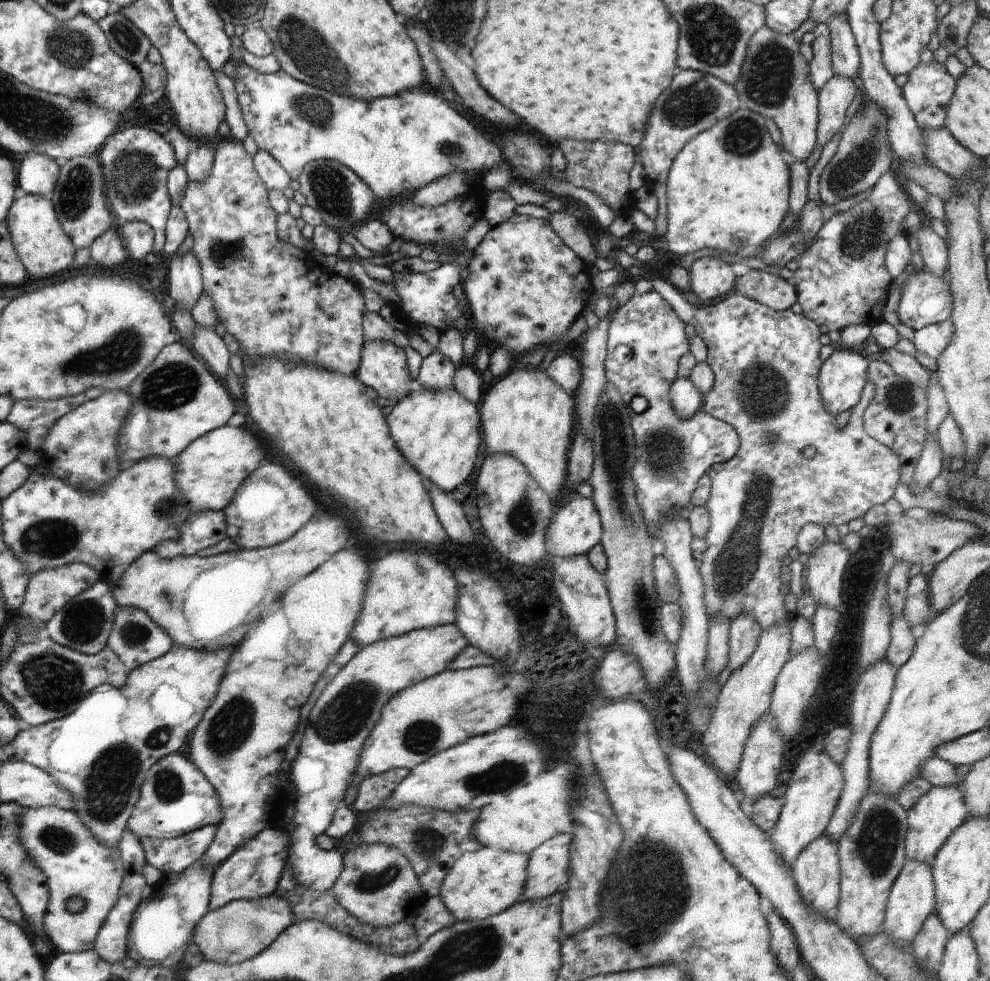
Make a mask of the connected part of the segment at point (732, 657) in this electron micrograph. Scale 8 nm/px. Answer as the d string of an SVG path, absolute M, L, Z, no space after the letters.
M744 612L731 620L727 667L732 672L738 670L754 654L762 631L762 626L750 612Z

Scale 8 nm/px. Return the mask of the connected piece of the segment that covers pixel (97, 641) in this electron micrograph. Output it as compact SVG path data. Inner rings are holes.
M106 580L94 582L90 588L86 588L76 598L66 602L54 614L52 620L44 624L46 634L49 634L50 638L57 641L58 644L72 648L76 652L88 655L100 652L106 646L106 638L112 628L114 608L116 608L114 597Z

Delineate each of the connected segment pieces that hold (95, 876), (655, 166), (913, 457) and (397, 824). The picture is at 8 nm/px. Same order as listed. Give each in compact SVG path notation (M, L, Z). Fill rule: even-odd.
M55 806L28 809L18 824L26 854L36 862L49 886L49 903L42 920L44 934L60 953L92 950L96 946L98 931L120 898L125 861L118 846L110 848L110 844L102 844L76 812ZM76 897L82 898L86 906L80 912L70 913L66 910L66 902Z
M693 70L682 71L674 76L670 86L654 102L642 142L633 149L635 159L646 172L647 185L658 202L658 215L654 221L656 234L664 237L668 228L667 176L674 158L699 132L712 128L739 108L741 102L735 87L722 82L716 76Z
M871 357L868 364L868 380L874 384L875 395L863 412L866 434L898 454L901 464L899 483L904 484L912 494L915 494L919 489L914 484L914 469L927 435L927 392L924 388L918 388L897 375L886 362L878 357Z
M402 804L398 808L379 808L354 831L358 840L366 844L386 844L398 848L412 864L422 891L429 897L439 896L440 887L450 868L465 852L474 852L481 845L476 840L474 825L480 810L444 812L416 804Z

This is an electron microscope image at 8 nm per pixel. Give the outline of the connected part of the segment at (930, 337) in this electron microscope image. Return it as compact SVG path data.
M951 319L926 326L914 331L912 342L920 354L937 359L954 336L954 324Z

